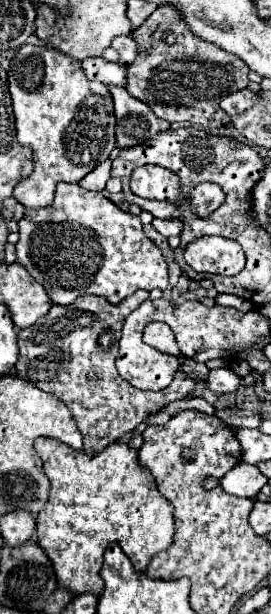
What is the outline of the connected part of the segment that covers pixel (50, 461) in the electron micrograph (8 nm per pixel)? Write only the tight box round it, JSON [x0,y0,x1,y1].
[34,437,174,595]

